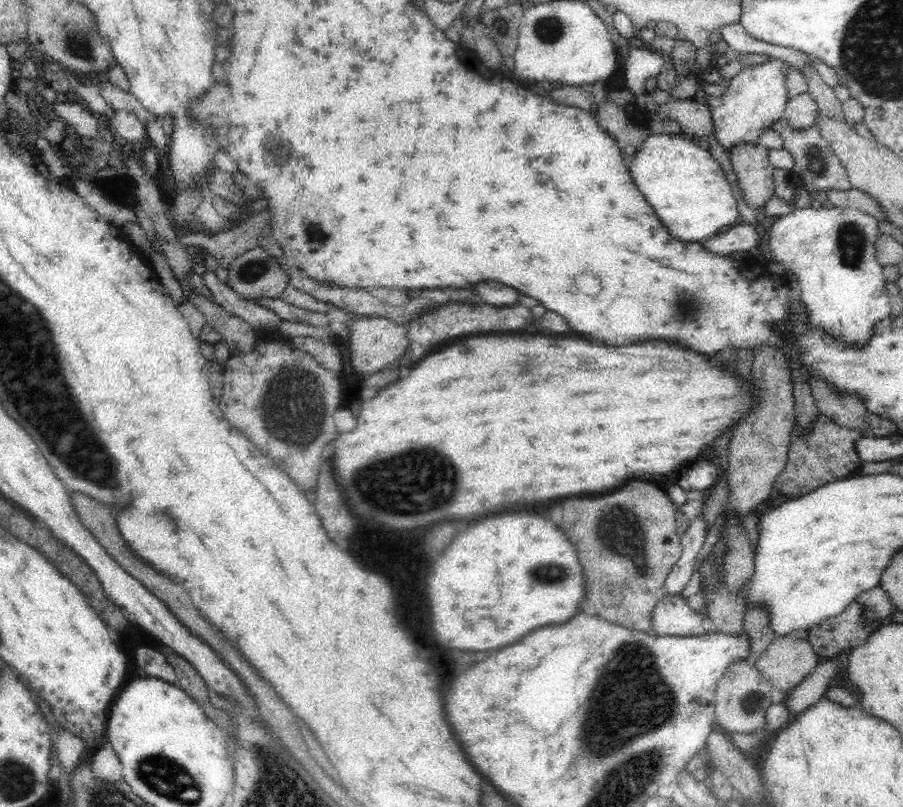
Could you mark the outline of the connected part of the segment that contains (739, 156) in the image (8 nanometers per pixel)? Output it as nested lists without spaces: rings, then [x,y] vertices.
[[[740,143],[729,148],[733,170],[744,193],[746,202],[761,217],[758,210],[774,192],[774,168],[767,159],[767,148],[754,144]]]

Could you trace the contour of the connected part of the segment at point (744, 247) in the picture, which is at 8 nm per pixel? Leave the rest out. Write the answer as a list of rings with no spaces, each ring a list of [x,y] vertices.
[[[740,221],[728,232],[720,233],[715,239],[704,241],[708,251],[719,255],[736,255],[740,257],[749,254],[750,250],[759,246],[760,235],[756,227],[750,223]]]

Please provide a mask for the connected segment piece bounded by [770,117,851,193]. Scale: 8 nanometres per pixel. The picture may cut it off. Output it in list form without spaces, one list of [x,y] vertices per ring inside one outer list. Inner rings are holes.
[[[782,117],[780,120],[773,122],[770,127],[781,138],[780,148],[792,155],[794,164],[791,171],[796,174],[798,182],[805,186],[808,192],[811,193],[815,190],[825,191],[826,189],[843,191],[851,188],[849,176],[842,161],[835,155],[830,143],[822,137],[818,124],[805,129],[797,129],[788,124],[786,117]]]

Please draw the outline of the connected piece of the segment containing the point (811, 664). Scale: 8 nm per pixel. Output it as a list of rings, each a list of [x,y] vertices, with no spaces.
[[[776,637],[753,666],[771,686],[789,692],[820,663],[814,647],[804,637]]]

